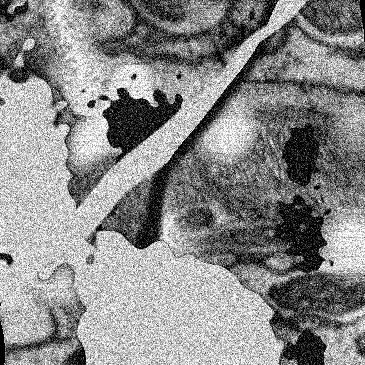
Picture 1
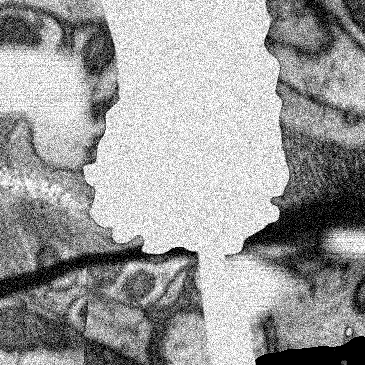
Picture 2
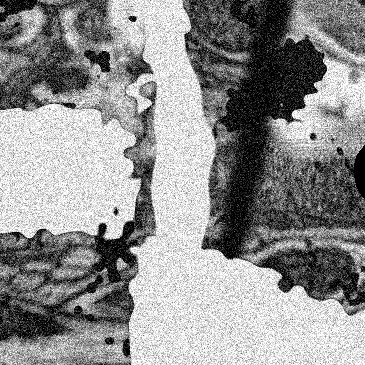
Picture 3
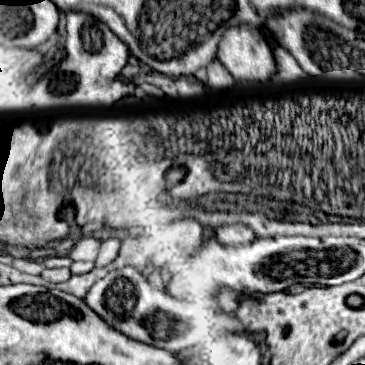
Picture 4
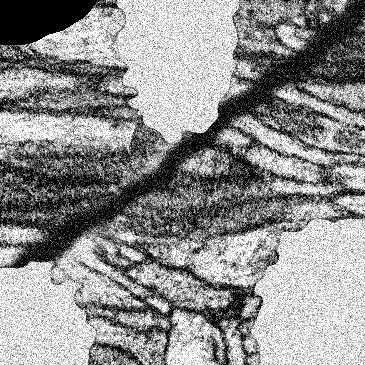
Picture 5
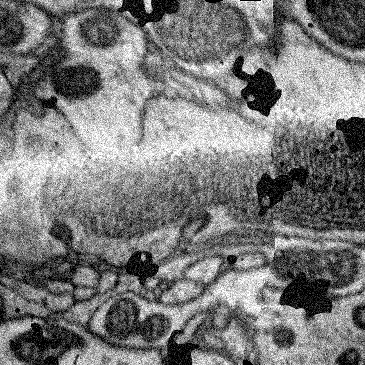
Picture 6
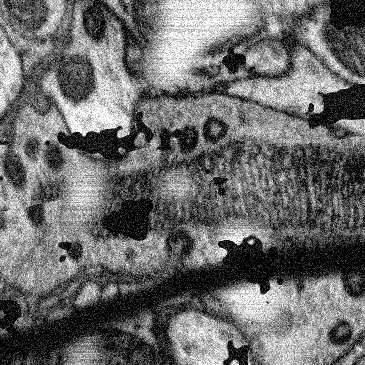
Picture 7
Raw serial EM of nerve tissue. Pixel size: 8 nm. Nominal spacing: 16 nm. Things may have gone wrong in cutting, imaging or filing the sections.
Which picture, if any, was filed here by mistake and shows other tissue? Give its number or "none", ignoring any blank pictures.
5

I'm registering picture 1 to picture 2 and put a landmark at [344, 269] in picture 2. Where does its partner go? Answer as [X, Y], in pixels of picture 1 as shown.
[336, 329]

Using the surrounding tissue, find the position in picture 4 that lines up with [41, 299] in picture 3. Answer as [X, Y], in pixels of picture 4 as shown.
[75, 290]

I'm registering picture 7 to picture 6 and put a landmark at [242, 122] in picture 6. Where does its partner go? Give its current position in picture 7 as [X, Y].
[223, 99]

